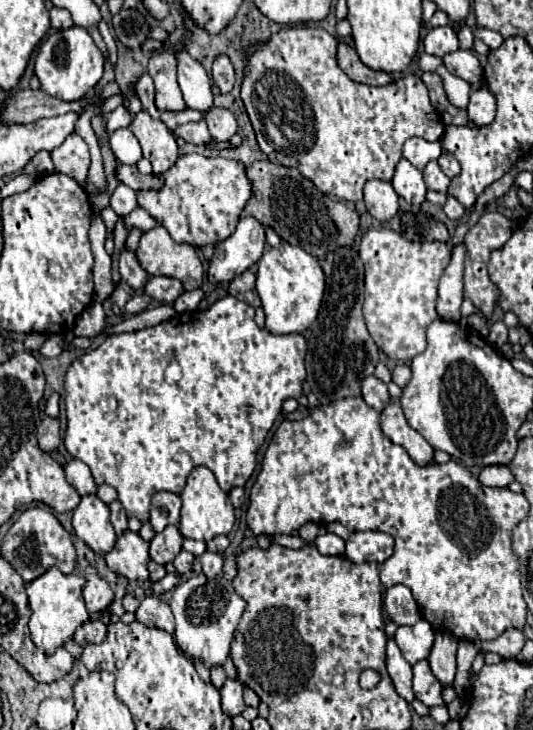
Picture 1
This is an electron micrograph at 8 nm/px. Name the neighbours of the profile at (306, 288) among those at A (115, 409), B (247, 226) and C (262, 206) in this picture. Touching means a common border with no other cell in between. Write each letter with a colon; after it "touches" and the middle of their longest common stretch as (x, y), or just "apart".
A: touches (282, 334)
B: touches (261, 254)
C: touches (300, 247)

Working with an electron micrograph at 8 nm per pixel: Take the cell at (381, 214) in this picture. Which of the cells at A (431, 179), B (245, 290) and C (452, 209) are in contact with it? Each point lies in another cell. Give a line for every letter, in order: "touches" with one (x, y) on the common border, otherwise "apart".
A: apart
B: apart
C: apart

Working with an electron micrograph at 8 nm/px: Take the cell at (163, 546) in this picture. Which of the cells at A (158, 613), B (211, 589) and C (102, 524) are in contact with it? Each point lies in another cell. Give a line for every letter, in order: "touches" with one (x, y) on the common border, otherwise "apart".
A: apart
B: apart
C: apart

